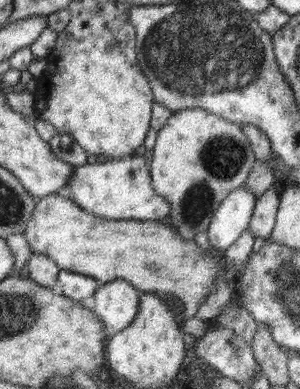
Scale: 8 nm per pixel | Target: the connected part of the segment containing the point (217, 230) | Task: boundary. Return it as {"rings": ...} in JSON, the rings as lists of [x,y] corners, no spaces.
{"rings":[[[245,187],[231,191],[221,201],[208,227],[207,235],[212,247],[223,253],[248,230],[255,202],[255,197]]]}

